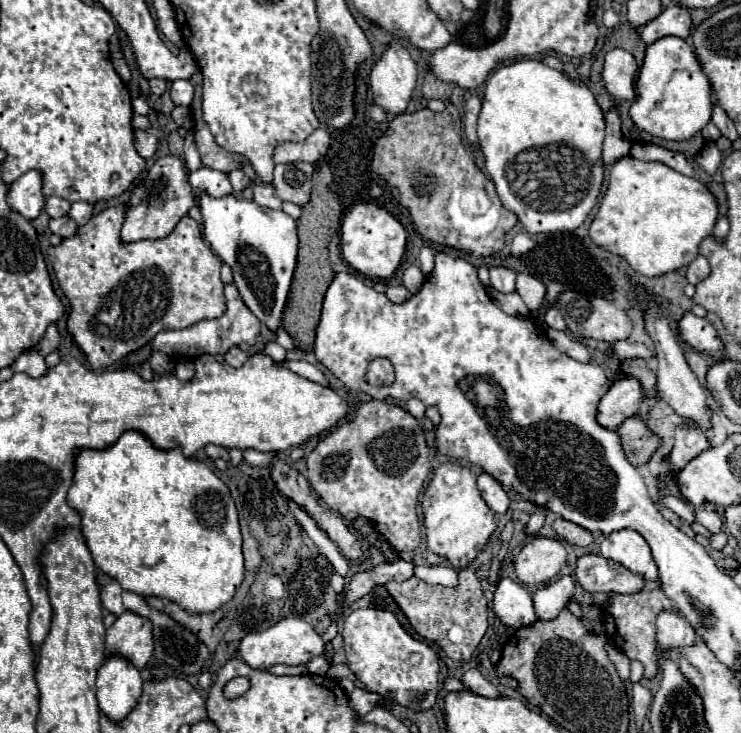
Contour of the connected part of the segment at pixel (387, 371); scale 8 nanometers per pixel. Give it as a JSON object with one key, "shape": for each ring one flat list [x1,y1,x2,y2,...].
{"shape":[[374,359,368,367,366,379,370,385,390,385,394,381,394,367,388,359]]}

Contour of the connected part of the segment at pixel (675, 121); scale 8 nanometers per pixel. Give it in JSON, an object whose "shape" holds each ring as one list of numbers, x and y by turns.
{"shape":[[662,37,646,47,644,65,636,81,636,99,630,103,634,125,654,137,684,141,698,133,712,115,712,91,692,47,680,37]]}

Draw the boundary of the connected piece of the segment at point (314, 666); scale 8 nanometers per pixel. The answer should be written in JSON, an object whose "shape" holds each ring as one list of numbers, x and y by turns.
{"shape":[[318,655,318,657,310,659,310,663,308,663,306,667,308,667,308,671,314,673,314,675,326,675,326,671,330,669,330,661,328,661,324,655]]}

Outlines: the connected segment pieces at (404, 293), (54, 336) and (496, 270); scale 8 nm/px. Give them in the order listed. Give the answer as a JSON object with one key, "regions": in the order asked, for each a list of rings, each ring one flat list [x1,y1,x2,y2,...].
{"regions":[[[392,285,392,287,388,287,386,297,388,297,392,303,404,303,404,301,408,301,408,299,412,297,412,293,410,293,404,285]],[[52,323,52,325,46,329,44,339,42,339,34,349,36,349,42,357,46,357,46,355,50,355,52,351,58,351,60,345,62,345,62,335,60,335,58,327]],[[492,267,490,283,500,293,512,293,512,291,516,291,516,273,506,267]]]}

